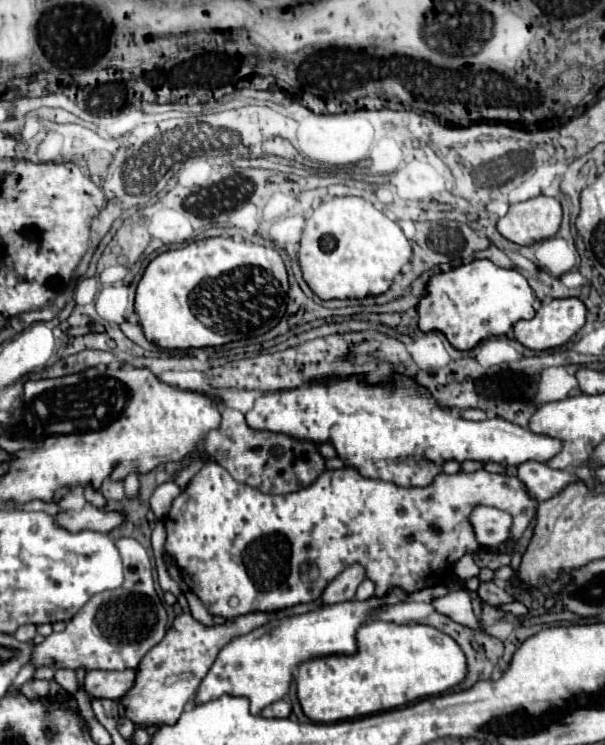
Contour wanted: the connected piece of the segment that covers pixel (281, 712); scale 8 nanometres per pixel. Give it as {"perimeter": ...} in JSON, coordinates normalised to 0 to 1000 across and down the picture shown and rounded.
{"perimeter":[[[458,941],[458,944],[451,944],[451,946],[445,946],[445,949],[438,949],[431,954],[431,960],[441,962],[441,965],[451,965],[451,962],[478,962],[478,957],[481,957],[481,946],[474,941]]]}

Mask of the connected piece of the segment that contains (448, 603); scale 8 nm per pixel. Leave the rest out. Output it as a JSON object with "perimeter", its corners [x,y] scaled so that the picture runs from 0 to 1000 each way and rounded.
{"perimeter":[[[752,791],[745,796],[739,796],[736,801],[716,807],[716,815],[745,828],[749,834],[762,836],[762,839],[775,839],[775,844],[798,844],[795,834],[785,828],[782,817],[779,817],[779,801],[775,801],[775,793],[769,791]]]}

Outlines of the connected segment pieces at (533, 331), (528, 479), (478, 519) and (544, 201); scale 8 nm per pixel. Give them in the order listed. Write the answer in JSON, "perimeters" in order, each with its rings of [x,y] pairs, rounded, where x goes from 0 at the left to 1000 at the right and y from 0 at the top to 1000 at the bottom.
{"perimeters":[[[[914,401],[884,420],[874,431],[855,431],[848,436],[851,455],[881,468],[898,471],[937,460],[964,436],[970,415],[960,401]]],[[[891,619],[861,621],[855,640],[864,646],[871,662],[888,672],[904,672],[907,667],[917,667],[921,662],[927,662],[934,651],[960,646],[954,638],[944,638],[940,632],[911,630]]],[[[788,678],[782,683],[775,702],[782,705],[782,715],[788,721],[788,729],[815,742],[838,742],[838,726],[845,723],[845,694],[841,689],[821,683],[821,681],[805,681],[805,678]]],[[[891,262],[845,275],[838,289],[825,294],[821,310],[855,329],[881,329],[914,318],[924,302],[927,272],[917,264]]]]}

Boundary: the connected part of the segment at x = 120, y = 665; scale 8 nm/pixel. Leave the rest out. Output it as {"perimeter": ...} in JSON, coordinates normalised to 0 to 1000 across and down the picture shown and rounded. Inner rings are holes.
{"perimeter":[[[200,721],[190,726],[203,758],[207,758],[207,783],[197,791],[160,796],[147,804],[147,809],[111,836],[104,850],[84,850],[74,855],[68,866],[55,868],[55,893],[84,895],[84,898],[220,898],[230,893],[233,882],[253,871],[253,866],[266,863],[276,850],[276,820],[266,804],[260,801],[250,756],[240,734],[213,721]]]}

